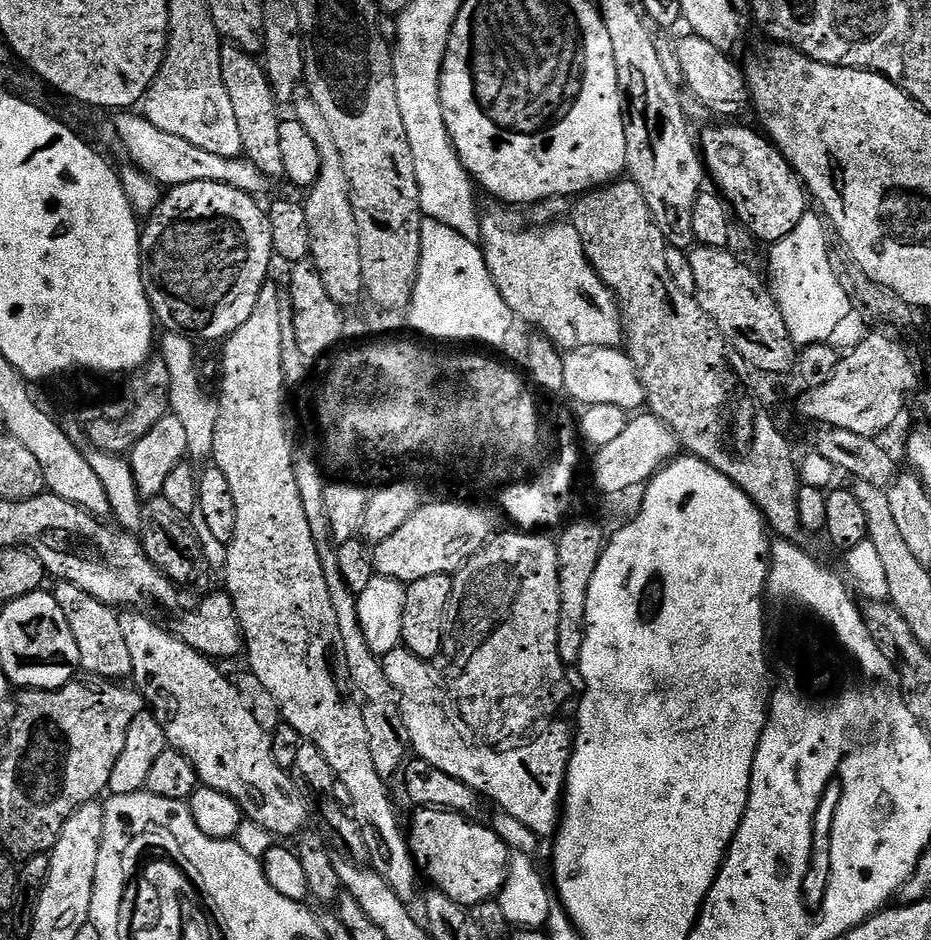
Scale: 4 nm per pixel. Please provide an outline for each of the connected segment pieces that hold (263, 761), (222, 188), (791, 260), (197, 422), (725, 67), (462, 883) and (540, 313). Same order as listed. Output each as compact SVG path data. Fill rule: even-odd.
M124 610L119 613L122 634L126 637L126 646L132 659L130 680L140 693L143 703L164 728L169 745L192 763L197 781L203 787L213 788L234 798L247 819L272 832L276 838L299 837L305 831L304 823L310 820L309 806L291 775L275 761L272 741L269 733L264 733L263 726L256 721L257 713L246 703L235 683L229 677L227 680L212 665L215 663L209 657L201 656L198 650L172 635L167 627L159 628L151 620L151 615L143 615L148 614L140 610Z
M186 182L177 188L169 188L160 197L160 205L152 211L152 215L147 217L140 233L140 269L142 270L142 282L148 295L148 300L152 303L152 310L157 321L164 324L172 323L180 330L195 328L195 334L204 340L221 341L232 335L234 330L238 330L243 323L250 318L251 311L254 310L255 303L258 302L258 294L261 293L262 286L269 279L268 272L270 264L274 261L273 234L270 232L270 222L267 211L262 207L261 201L255 196L246 194L234 186L226 186L218 182Z
M809 210L804 213L802 222L798 222L786 238L771 245L769 251L772 252L768 256L768 272L772 275L770 289L785 319L789 338L796 346L831 341L840 323L853 315L850 299L846 298L845 291L838 286L830 270L827 257L830 242L824 228L825 221L815 211Z
M172 330L172 333L165 338L164 341L159 341L158 348L162 351L162 359L166 362L166 370L170 370L170 409L171 415L176 416L182 421L182 427L186 429L186 442L188 443L188 456L193 461L208 460L214 450L214 422L216 421L216 406L217 401L208 397L208 392L204 389L204 384L200 381L200 372L196 369L196 348L187 340L185 333L180 330Z
M685 34L680 41L675 41L678 66L682 68L683 83L687 91L700 99L713 117L740 118L744 111L749 111L748 78L743 67L740 68L731 59L729 53L718 50L718 46L710 46L706 38Z
M421 808L415 813L412 820L412 829L408 828L406 839L412 852L412 859L417 869L424 872L433 880L435 887L447 894L454 902L462 907L472 910L476 905L487 900L495 900L499 897L502 886L508 877L508 861L510 849L498 838L491 827L480 824L471 824L467 815L459 812L445 812L442 808Z
M485 215L483 219L481 219L479 243L482 245L486 266L493 276L493 280L497 284L502 298L506 300L507 306L513 312L517 321L522 322L522 320L525 320L526 323L533 324L536 328L541 328L541 330L544 331L541 333L561 350L571 350L574 348L620 348L622 341L625 339L625 335L624 322L620 315L620 305L616 303L616 293L610 291L610 289L605 286L602 282L602 278L598 278L598 274L588 264L588 259L584 253L580 236L576 232L576 227L570 222L564 222L564 224L556 223L557 222L549 222L543 225L543 227L531 226L532 228L526 229L525 232L519 232L504 216Z

